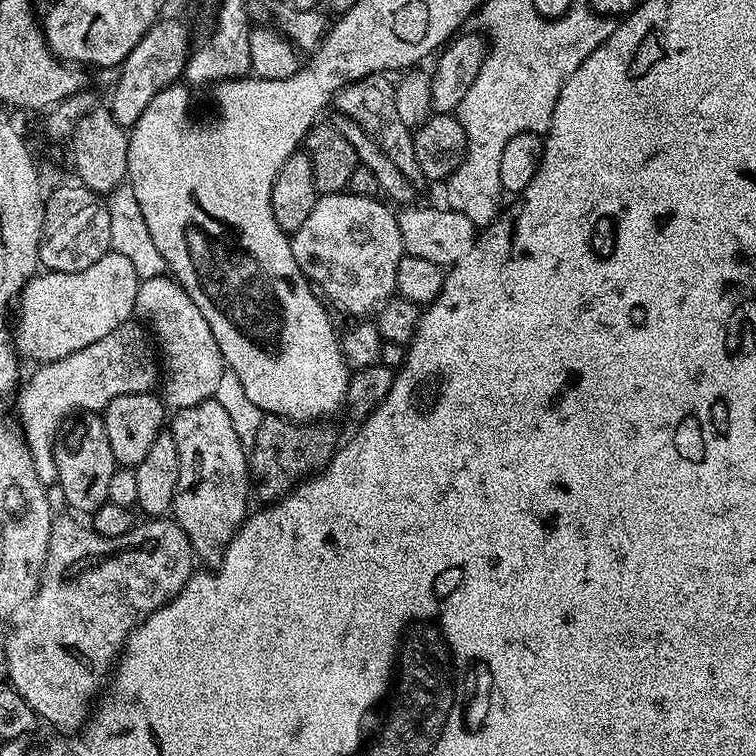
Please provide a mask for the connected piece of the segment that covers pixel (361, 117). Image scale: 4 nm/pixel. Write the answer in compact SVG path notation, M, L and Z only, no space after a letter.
M387 75L367 76L340 89L334 97L334 108L337 108L335 111L339 115L349 116L354 122L358 122L358 126L362 126L362 130L366 130L366 134L381 147L391 162L398 166L401 174L414 186L420 186L425 183L425 179L422 166L418 166L418 157L414 155L413 129L408 128L398 115L394 103L395 93L395 83Z

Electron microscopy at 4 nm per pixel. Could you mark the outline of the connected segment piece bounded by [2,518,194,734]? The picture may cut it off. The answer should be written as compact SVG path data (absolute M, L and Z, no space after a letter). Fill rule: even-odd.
M152 518L140 528L140 540L136 534L129 535L126 543L122 542L113 553L108 556L101 556L95 562L87 565L79 571L79 575L72 575L70 571L62 566L54 566L51 562L44 565L44 577L40 579L38 590L32 596L32 602L28 605L26 611L23 613L24 621L13 630L8 636L8 641L2 644L2 651L6 654L6 666L8 667L8 675L6 677L7 683L13 688L18 695L26 701L31 708L36 711L37 717L41 721L44 720L48 724L53 724L55 731L60 734L76 734L84 727L89 715L90 704L88 708L88 699L92 695L95 697L96 683L107 677L113 671L114 665L120 659L120 654L124 650L124 643L127 642L128 636L134 631L142 621L150 614L157 612L163 604L168 603L172 597L177 596L178 593L186 586L186 582L192 576L194 571L194 553L192 551L192 543L186 538L186 534L182 530L182 526L177 524L172 518Z

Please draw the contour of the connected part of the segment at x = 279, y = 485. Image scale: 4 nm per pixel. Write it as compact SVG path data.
M265 415L262 426L258 426L256 447L248 458L248 471L254 481L254 496L260 502L275 502L287 496L297 483L316 475L330 461L338 447L336 432L324 422L297 422L285 420L283 416Z

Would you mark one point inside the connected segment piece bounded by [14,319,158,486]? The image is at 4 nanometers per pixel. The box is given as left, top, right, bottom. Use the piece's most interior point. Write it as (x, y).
(125, 362)

